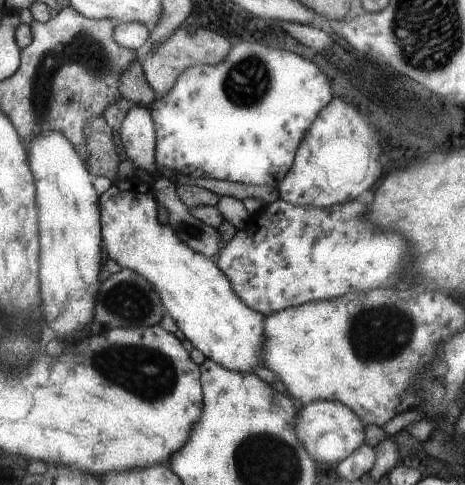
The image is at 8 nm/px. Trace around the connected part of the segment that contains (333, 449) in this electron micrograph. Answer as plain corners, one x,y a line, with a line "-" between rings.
336,401
309,402
303,405
302,410
298,412
298,420
294,422
294,430
298,432
298,440
302,440
306,452
314,460
318,460
321,466
328,464
330,469
365,444
365,427
353,409

